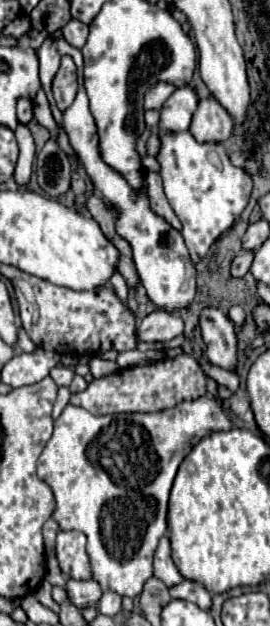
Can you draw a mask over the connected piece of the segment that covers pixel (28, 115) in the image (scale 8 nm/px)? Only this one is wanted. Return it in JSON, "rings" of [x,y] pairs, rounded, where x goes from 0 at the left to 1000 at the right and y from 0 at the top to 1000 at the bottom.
{"rings":[[[78,155],[78,158],[63,161],[63,190],[70,190],[70,196],[85,196],[85,200],[115,196],[115,190],[122,190],[122,168],[115,168],[115,158]]]}

